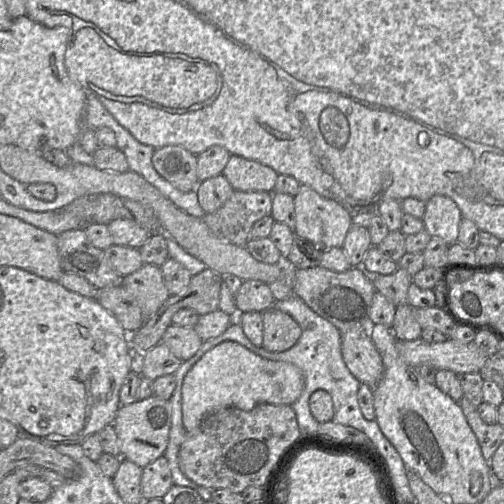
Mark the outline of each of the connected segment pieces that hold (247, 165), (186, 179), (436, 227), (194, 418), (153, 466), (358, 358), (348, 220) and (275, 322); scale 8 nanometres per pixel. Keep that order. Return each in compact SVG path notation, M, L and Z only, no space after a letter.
M230 155L222 175L236 191L273 193L278 174L268 166Z
M181 146L155 148L152 164L163 179L183 193L195 190L200 183L197 176L197 156Z
M434 195L425 202L422 218L431 237L439 237L448 245L457 242L462 214L455 202L444 195Z
M233 341L206 352L186 373L182 383L182 422L185 431L198 428L211 413L222 408L250 411L259 404L292 405L302 394L304 374L284 361L265 359Z
M164 456L142 469L141 491L144 500L163 498L173 485L168 461Z
M368 330L341 333L341 353L352 375L362 384L374 388L383 377L384 366Z
M301 185L298 193L294 196L294 209L294 235L297 239L308 240L322 251L331 248L342 248L345 237L353 226L353 215L344 207L334 200L322 197L312 188Z
M274 306L262 312L263 344L270 352L283 352L293 347L301 336L298 323Z

